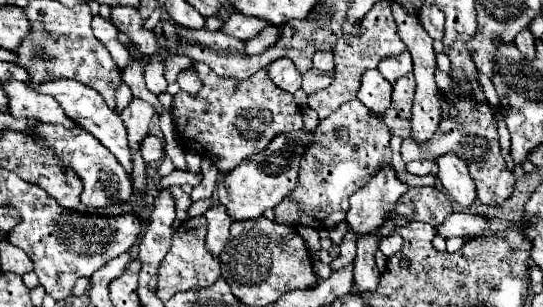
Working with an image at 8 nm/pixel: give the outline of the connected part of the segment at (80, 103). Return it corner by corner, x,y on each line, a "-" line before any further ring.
54,79
54,81
44,81
44,83
26,81
26,85
30,89
34,89
36,93
52,95
62,105
64,113
68,117
72,117
74,121
78,121
78,125
82,129
92,133
118,159
118,163
126,169
126,173
132,175
132,151
130,151
130,145
128,145
128,135
126,135
124,121
122,121
120,113
116,113
114,109
110,109
106,105
106,101
102,99
102,95
98,91
94,91
92,87
86,87
86,85
78,83
78,81
72,81
72,79

